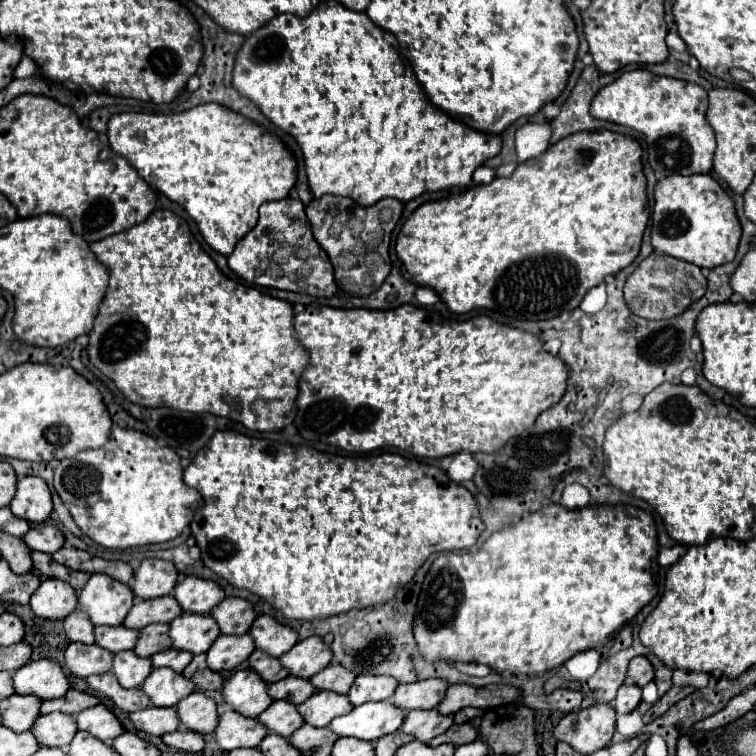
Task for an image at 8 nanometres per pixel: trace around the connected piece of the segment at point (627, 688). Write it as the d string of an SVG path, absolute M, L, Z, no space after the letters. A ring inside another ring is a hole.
M622 685L614 699L614 709L618 715L630 713L640 705L640 701L642 701L642 689L638 685Z

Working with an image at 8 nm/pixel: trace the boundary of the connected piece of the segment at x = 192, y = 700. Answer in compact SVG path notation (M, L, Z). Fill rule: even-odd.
M200 691L190 693L186 699L182 699L176 705L176 709L180 715L182 727L196 731L196 733L202 733L202 735L212 733L216 727L216 717L220 717L216 711L214 699L206 697Z

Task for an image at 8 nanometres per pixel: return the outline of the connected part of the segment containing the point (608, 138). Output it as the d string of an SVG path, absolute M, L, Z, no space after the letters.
M584 131L584 133L572 133L570 137L550 145L542 155L528 159L520 163L510 177L494 177L492 183L486 185L474 185L460 193L450 193L444 199L430 201L420 205L402 225L398 241L396 241L396 255L404 263L406 271L414 277L418 285L432 287L450 307L450 311L462 315L470 313L474 307L486 309L492 313L492 317L500 323L508 323L508 319L552 319L558 317L564 311L574 311L584 295L604 281L606 275L616 275L624 267L628 267L640 253L640 243L644 229L648 225L650 213L646 211L648 195L646 195L646 177L642 171L642 147L636 139L628 135L620 135L614 131Z

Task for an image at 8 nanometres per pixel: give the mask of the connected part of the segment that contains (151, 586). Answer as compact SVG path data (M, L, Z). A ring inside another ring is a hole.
M144 559L142 565L134 571L132 591L142 599L156 599L170 595L174 591L178 571L172 561L164 559Z

